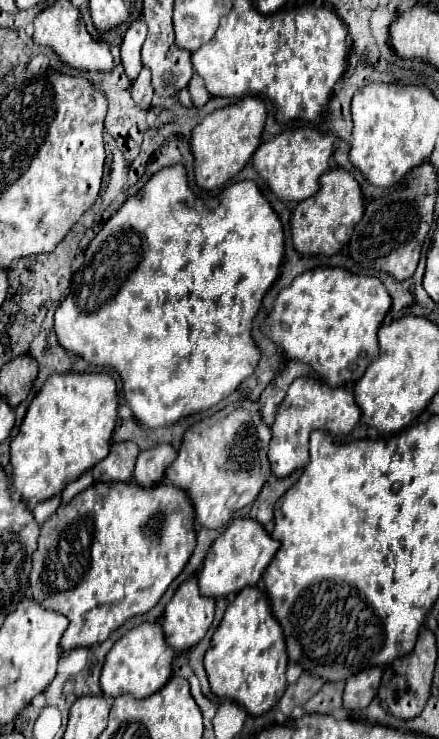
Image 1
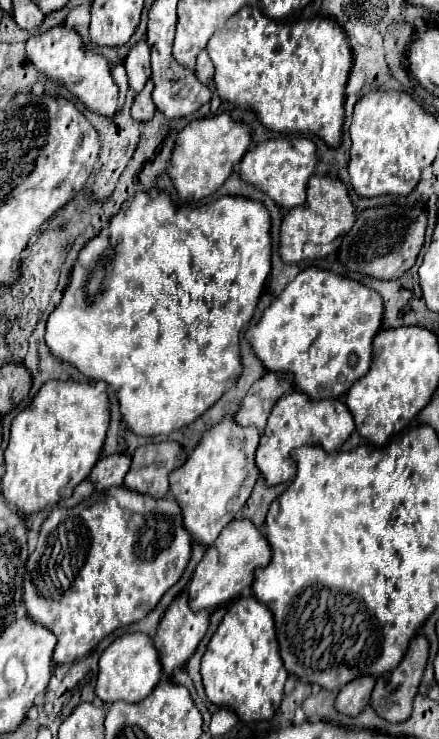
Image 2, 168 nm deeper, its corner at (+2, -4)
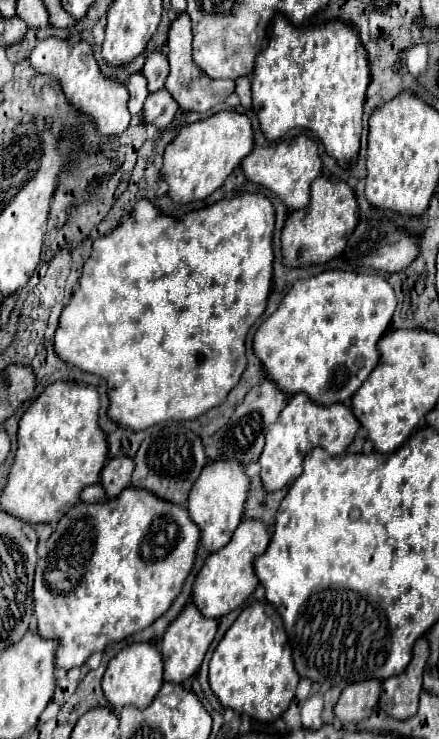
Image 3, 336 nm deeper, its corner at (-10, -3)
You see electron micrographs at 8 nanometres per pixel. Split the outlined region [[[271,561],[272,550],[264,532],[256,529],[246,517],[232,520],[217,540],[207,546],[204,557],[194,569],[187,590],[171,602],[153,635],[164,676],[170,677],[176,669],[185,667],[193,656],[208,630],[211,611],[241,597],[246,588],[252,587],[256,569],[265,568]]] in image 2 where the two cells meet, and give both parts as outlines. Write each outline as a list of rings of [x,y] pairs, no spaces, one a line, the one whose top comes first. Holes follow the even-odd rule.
[[[246,517],[240,520],[232,520],[223,533],[207,546],[204,557],[200,560],[187,587],[189,606],[192,611],[212,611],[219,605],[230,604],[246,588],[252,587],[254,572],[256,569],[265,568],[272,561],[270,543],[262,530],[256,529],[251,520]]]
[[[187,591],[182,592],[171,602],[159,622],[155,635],[153,635],[153,642],[156,650],[158,650],[164,676],[170,677],[176,669],[185,667],[188,659],[193,656],[197,646],[206,634],[210,617],[211,611],[209,610],[191,610]]]

